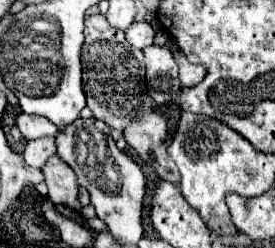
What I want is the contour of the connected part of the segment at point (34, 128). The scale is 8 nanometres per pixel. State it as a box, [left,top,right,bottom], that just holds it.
[16,114,58,140]

